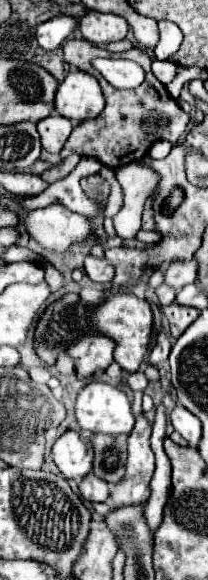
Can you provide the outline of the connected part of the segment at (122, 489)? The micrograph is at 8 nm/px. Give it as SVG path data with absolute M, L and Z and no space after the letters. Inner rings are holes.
M144 415L136 419L132 433L128 435L128 463L126 475L120 483L112 485L110 511L126 505L144 505L150 497L150 481L154 473L154 453L150 449L152 425Z

